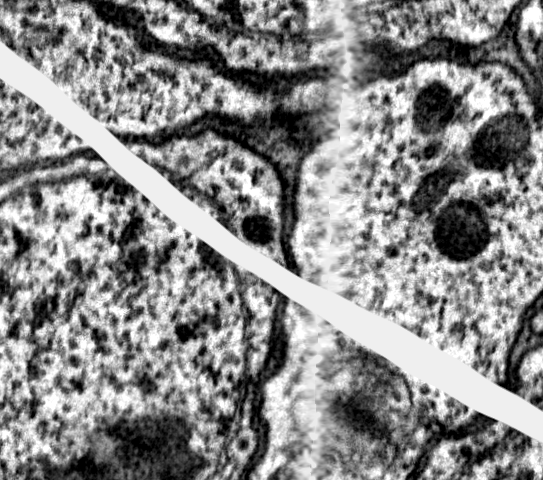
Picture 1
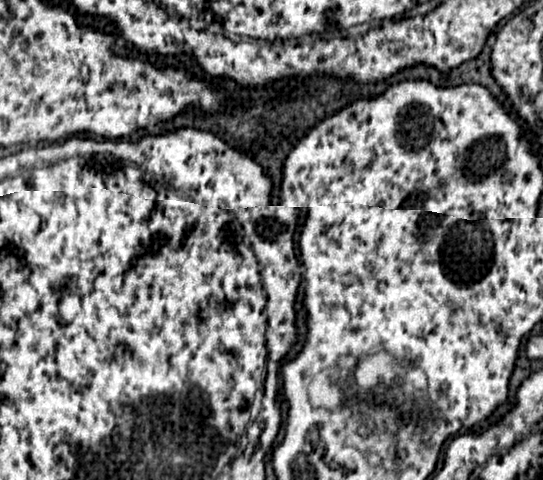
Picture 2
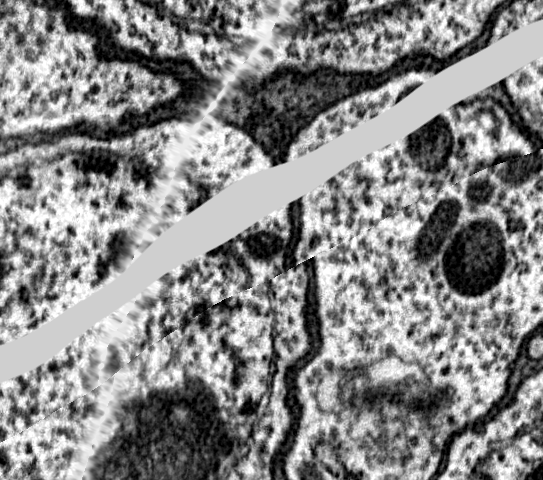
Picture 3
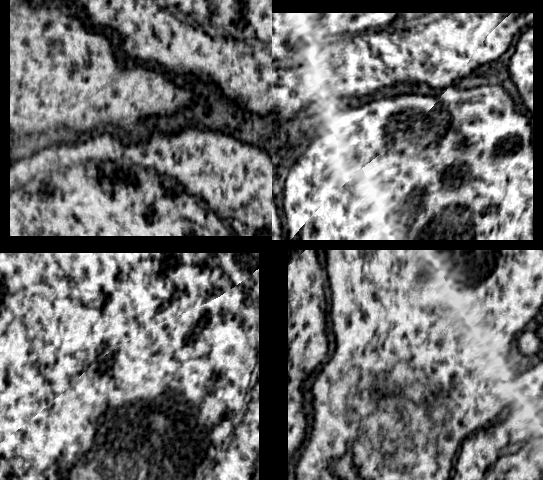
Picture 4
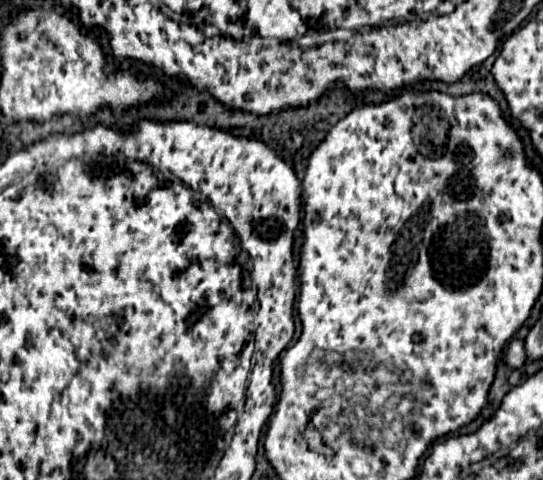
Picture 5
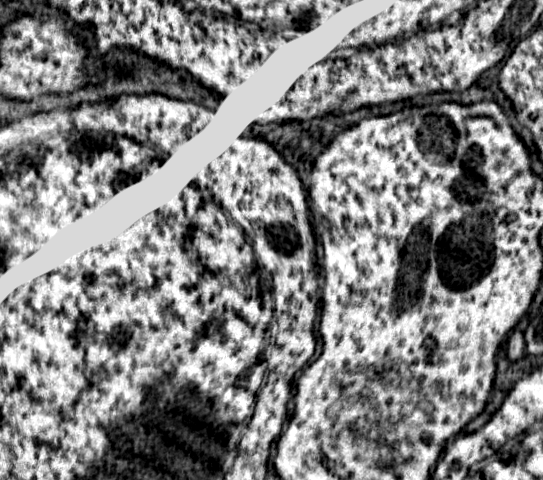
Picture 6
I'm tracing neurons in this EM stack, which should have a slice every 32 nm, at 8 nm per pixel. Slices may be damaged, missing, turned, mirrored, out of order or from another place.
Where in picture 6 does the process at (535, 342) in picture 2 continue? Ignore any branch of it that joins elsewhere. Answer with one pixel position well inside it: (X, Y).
(516, 348)

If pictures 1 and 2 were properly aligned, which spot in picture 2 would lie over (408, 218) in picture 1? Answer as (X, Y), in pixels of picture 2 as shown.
(415, 235)

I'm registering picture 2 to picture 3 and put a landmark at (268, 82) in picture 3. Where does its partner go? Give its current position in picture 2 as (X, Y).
(267, 96)

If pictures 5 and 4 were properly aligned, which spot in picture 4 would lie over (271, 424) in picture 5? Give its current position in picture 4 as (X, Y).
(306, 451)

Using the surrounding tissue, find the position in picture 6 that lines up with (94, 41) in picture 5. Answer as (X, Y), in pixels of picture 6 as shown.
(84, 34)

